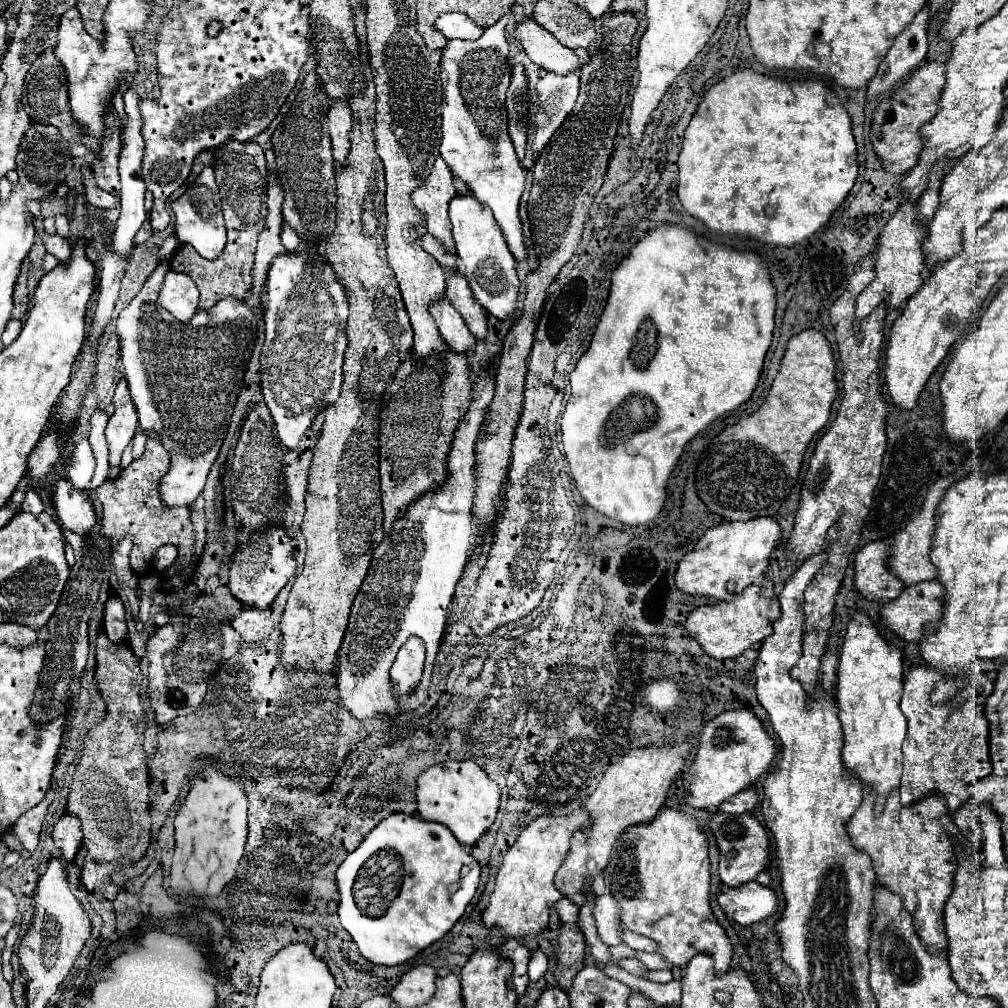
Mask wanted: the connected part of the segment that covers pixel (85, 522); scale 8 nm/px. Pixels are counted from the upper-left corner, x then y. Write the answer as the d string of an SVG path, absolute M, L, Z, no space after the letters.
M56 482L52 492L52 506L64 530L76 532L78 536L88 534L96 524L96 514L88 494L84 490L74 490L68 482Z

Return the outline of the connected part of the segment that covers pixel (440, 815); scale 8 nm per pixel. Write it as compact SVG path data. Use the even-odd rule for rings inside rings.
M472 760L444 762L432 766L418 778L416 800L418 800L418 814L424 820L444 824L462 846L470 848L494 824L500 804L500 788Z

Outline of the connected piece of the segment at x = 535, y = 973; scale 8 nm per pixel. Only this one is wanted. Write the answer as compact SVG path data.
M534 952L530 958L530 966L528 966L528 976L530 982L538 982L548 970L548 954L546 952Z

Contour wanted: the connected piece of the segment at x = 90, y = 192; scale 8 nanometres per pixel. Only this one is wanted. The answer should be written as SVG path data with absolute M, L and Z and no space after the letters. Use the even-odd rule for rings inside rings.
M89 166L82 168L84 194L87 202L94 204L96 208L112 210L118 206L118 196L112 196L108 192L98 188L92 170Z

